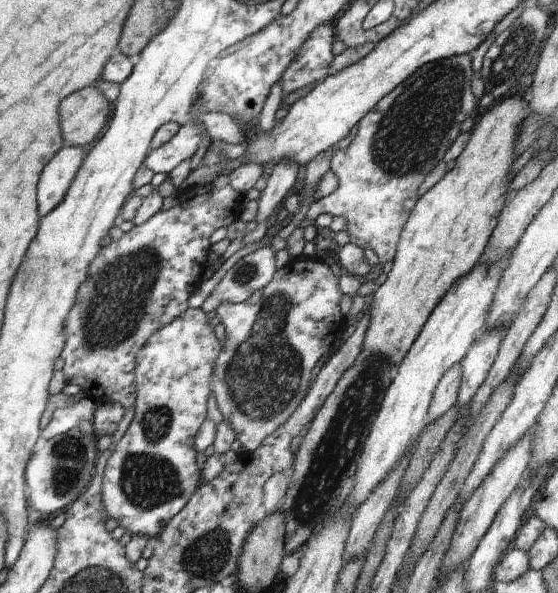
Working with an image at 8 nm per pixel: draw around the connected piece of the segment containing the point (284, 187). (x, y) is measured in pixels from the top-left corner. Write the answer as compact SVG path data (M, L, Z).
M288 159L274 165L274 169L267 179L266 187L261 190L261 197L258 199L257 223L264 223L274 213L276 205L294 187L294 181L299 177L299 171L299 166Z

